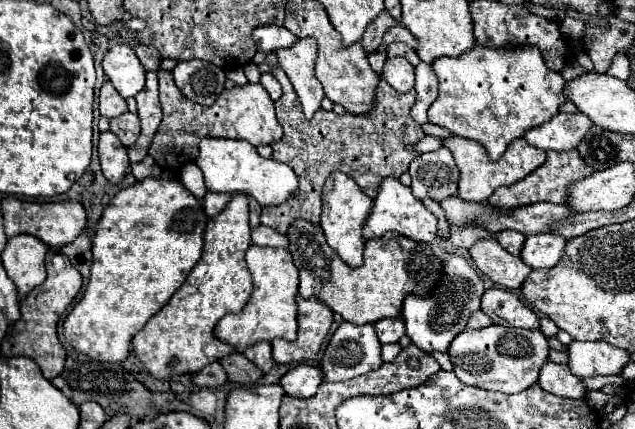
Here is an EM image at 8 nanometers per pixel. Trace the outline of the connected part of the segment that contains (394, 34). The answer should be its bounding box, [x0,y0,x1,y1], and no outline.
[384,25,416,47]

